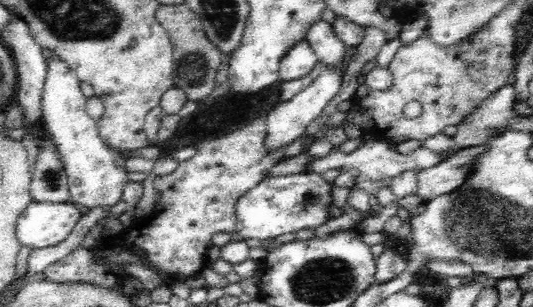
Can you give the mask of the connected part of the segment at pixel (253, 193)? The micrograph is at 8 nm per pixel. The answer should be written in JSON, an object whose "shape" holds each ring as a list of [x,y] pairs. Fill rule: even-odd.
{"shape":[[[314,172],[266,177],[238,200],[236,232],[243,240],[256,238],[262,241],[310,227],[318,228],[334,218],[328,211],[332,204],[331,188],[322,175]]]}

